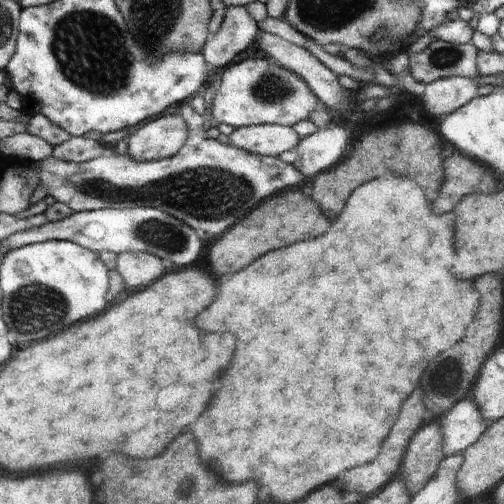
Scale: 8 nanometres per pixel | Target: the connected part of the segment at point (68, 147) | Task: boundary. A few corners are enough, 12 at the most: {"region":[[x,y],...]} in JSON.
{"region":[[73,136],[56,159],[84,163],[107,154],[104,142]]}

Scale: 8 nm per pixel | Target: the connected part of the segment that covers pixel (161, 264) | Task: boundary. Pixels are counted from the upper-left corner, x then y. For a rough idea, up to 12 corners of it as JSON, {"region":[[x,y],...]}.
{"region":[[129,251],[117,269],[132,288],[160,280],[170,266],[157,255]]}

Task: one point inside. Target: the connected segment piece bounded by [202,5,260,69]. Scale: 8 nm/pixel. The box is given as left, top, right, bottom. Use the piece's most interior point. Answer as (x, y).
(239, 32)

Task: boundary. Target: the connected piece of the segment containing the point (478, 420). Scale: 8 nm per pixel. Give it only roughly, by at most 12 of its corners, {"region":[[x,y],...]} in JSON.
{"region":[[466,396],[440,418],[444,457],[466,452],[490,426]]}

